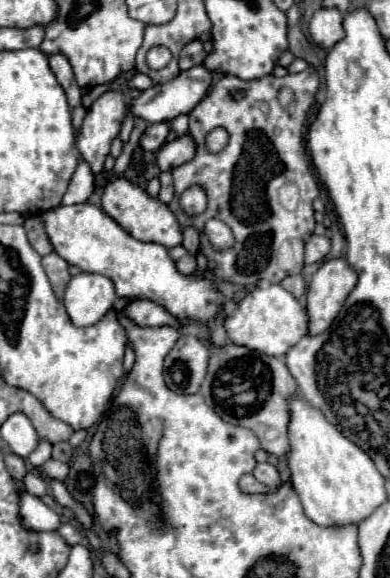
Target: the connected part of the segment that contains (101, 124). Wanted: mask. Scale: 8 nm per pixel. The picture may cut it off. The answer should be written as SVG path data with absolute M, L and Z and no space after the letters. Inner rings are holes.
M122 90L104 92L88 108L82 124L82 132L76 136L76 148L98 174L104 168L104 160L110 154L112 140L118 138L126 116L126 102Z

